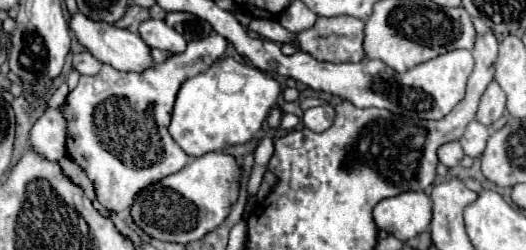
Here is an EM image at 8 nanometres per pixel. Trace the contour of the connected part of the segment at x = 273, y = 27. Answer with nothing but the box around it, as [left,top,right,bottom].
[247,17,295,43]

